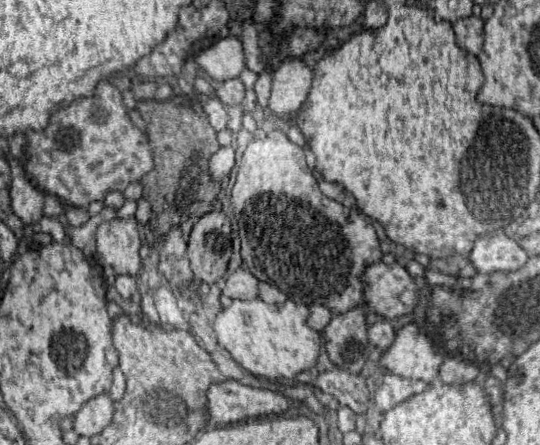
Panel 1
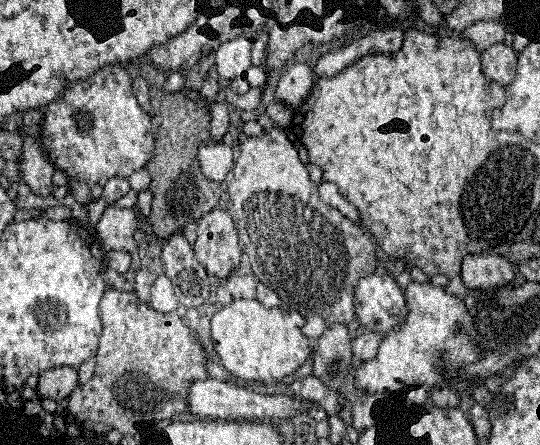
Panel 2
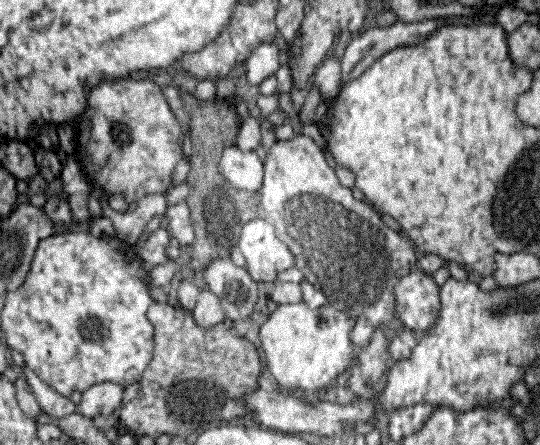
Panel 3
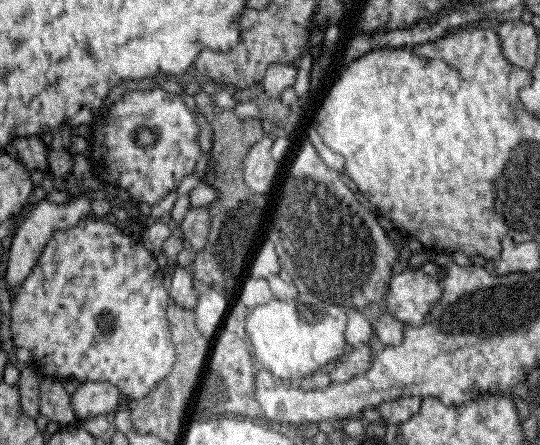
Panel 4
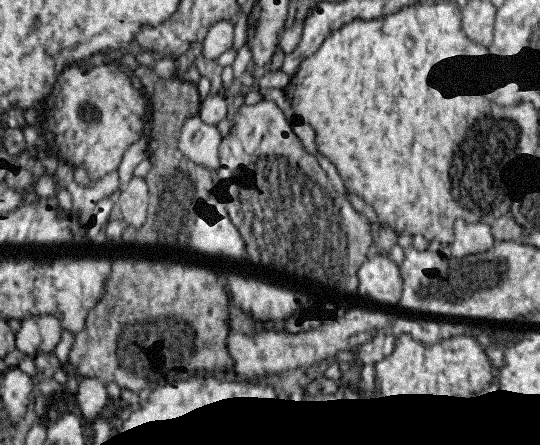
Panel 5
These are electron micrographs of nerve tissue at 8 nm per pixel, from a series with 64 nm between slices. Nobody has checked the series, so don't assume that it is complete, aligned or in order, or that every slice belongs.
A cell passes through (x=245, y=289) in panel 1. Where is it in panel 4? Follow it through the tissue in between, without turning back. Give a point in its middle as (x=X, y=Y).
(x=254, y=292)

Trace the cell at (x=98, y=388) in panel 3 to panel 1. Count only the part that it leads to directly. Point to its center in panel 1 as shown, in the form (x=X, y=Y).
(x=94, y=416)

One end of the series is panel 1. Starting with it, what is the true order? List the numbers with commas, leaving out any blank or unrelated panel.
1, 2, 3, 5, 4

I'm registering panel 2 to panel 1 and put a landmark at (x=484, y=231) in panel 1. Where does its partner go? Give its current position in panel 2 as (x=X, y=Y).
(x=476, y=249)

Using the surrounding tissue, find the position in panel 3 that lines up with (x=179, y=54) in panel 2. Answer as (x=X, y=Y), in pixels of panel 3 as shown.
(x=213, y=61)

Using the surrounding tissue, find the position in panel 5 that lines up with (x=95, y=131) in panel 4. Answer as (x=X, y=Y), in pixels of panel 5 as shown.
(x=47, y=110)

